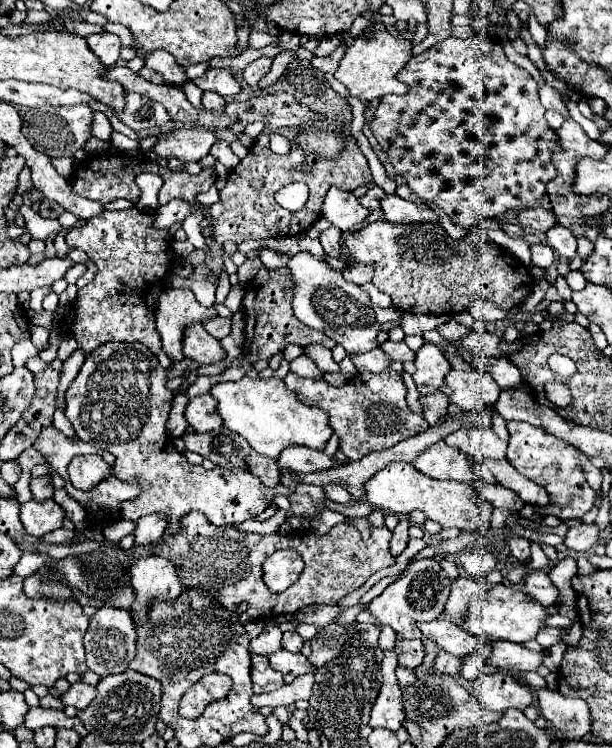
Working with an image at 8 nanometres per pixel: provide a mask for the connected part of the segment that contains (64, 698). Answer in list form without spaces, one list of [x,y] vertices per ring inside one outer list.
[[[83,682],[71,684],[71,688],[65,694],[61,694],[61,702],[65,706],[75,706],[77,710],[87,708],[93,698],[95,698],[95,688],[89,684],[83,684]]]

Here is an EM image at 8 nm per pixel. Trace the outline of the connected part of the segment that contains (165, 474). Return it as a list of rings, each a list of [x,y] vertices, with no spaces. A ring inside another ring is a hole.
[[[105,342],[97,350],[93,350],[93,354],[89,354],[89,358],[83,362],[77,378],[71,382],[69,390],[65,392],[65,400],[67,400],[65,416],[69,418],[75,434],[83,442],[89,442],[101,450],[115,454],[117,460],[113,466],[110,466],[97,454],[76,456],[68,466],[69,478],[74,487],[89,491],[91,487],[96,486],[111,474],[119,480],[137,482],[143,492],[139,498],[121,504],[121,518],[135,522],[141,516],[147,516],[153,512],[165,514],[167,516],[165,534],[177,534],[177,530],[181,530],[181,518],[193,510],[205,514],[209,518],[209,522],[213,522],[213,526],[229,526],[229,524],[253,520],[267,506],[271,506],[279,494],[283,494],[283,496],[293,494],[293,490],[285,488],[285,486],[275,486],[275,488],[263,486],[247,470],[239,470],[239,468],[227,470],[227,468],[219,468],[219,466],[215,466],[213,470],[205,470],[203,466],[191,466],[185,456],[177,454],[175,446],[173,446],[173,442],[169,442],[167,430],[165,430],[171,402],[175,398],[175,392],[167,388],[167,374],[169,374],[169,370],[161,368],[157,356],[149,348],[145,348],[145,344],[141,344],[141,342]]]

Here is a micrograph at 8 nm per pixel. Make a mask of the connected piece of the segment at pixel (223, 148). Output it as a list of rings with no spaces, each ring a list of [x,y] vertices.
[[[223,140],[215,142],[209,154],[211,154],[211,156],[215,156],[215,158],[217,158],[217,162],[221,162],[227,170],[233,170],[233,168],[239,164],[239,158],[231,152],[229,144],[227,144],[227,142],[223,142]]]

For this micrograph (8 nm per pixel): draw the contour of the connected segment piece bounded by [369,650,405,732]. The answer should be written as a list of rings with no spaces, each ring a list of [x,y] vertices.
[[[387,650],[385,658],[383,658],[383,684],[379,690],[379,696],[371,708],[371,728],[389,728],[393,732],[399,730],[399,726],[405,720],[403,714],[403,702],[401,702],[401,690],[395,678],[395,670],[397,670],[397,654],[395,650]]]

